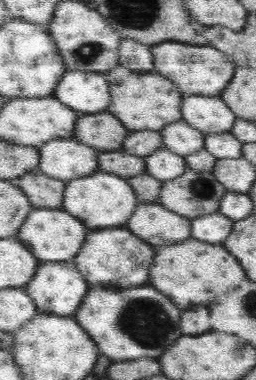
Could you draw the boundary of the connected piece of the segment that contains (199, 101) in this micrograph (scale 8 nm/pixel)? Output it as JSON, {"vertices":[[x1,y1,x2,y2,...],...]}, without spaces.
{"vertices":[[188,94,181,102,182,120,204,134,229,132,238,118,220,97]]}

